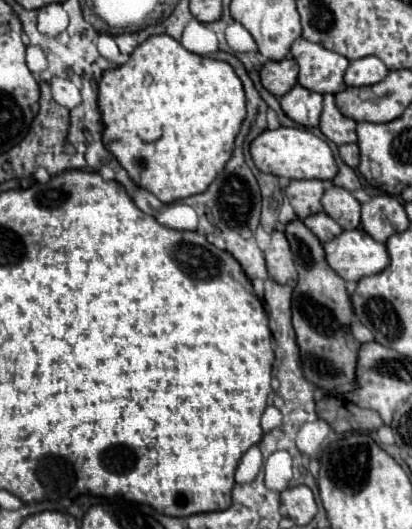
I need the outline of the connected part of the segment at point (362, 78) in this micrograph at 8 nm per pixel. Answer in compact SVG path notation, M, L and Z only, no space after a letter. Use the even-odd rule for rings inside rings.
M361 57L349 63L345 71L345 83L353 87L363 87L363 85L375 85L381 79L385 79L387 67L381 63L377 57Z

